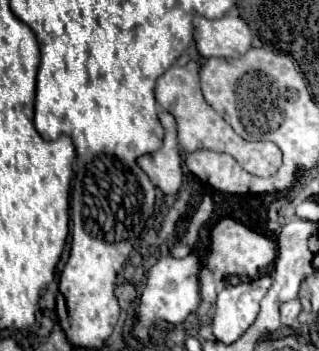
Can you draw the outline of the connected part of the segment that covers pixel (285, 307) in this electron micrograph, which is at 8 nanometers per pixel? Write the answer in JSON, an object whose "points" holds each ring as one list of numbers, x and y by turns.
{"points":[[299,299,287,301,281,305,281,323,283,325,293,325,297,321,297,315,301,313,301,303]]}

